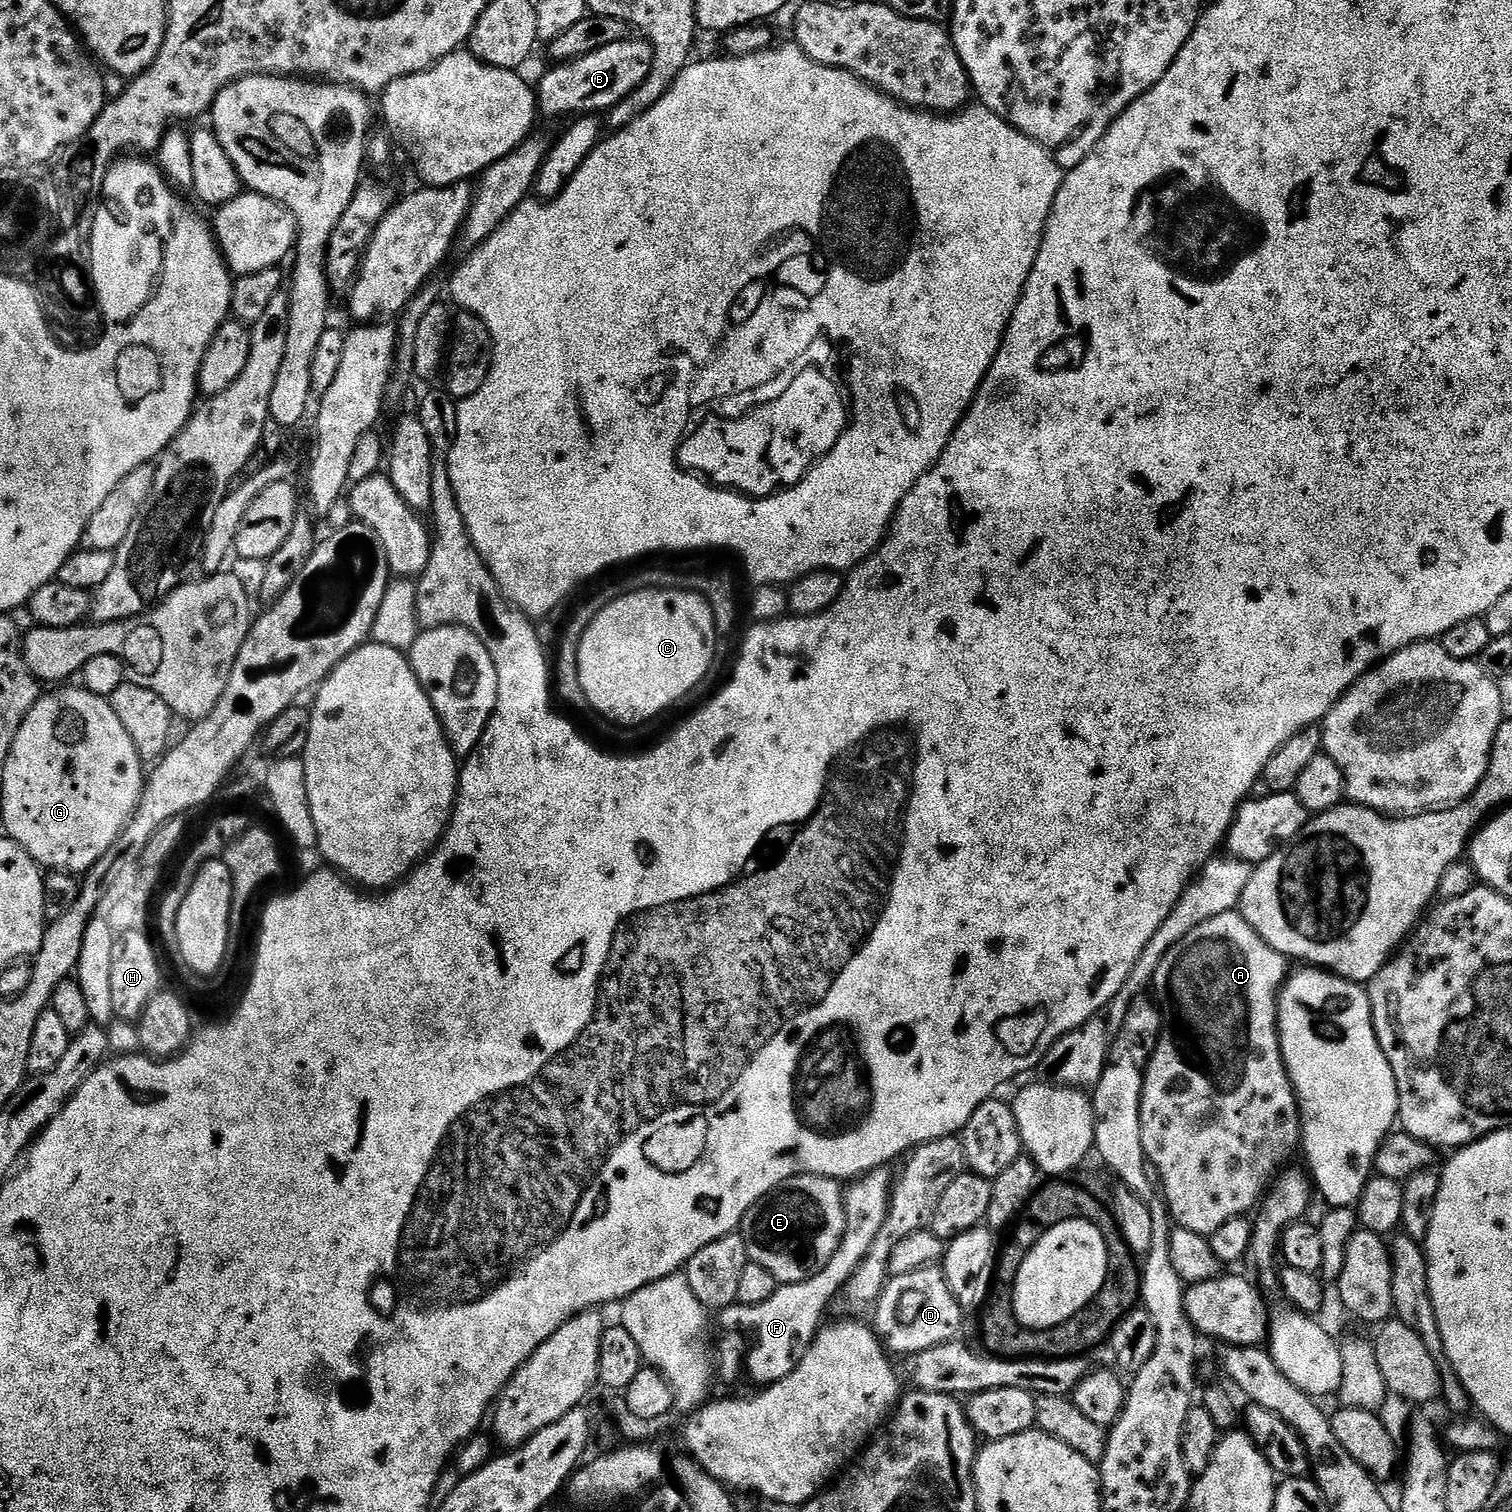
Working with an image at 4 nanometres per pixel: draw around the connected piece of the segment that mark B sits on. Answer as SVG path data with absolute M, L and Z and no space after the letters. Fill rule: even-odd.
M629 38L614 42L614 46L602 46L594 54L579 56L568 64L556 64L540 80L535 89L539 100L539 111L548 116L576 118L581 114L604 114L608 109L622 102L650 74L654 59L651 44L643 38Z

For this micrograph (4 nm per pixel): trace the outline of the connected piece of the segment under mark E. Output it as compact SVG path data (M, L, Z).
M830 1176L790 1178L750 1206L738 1231L746 1242L749 1261L770 1270L777 1285L807 1280L830 1262L842 1240L844 1196L841 1181Z

